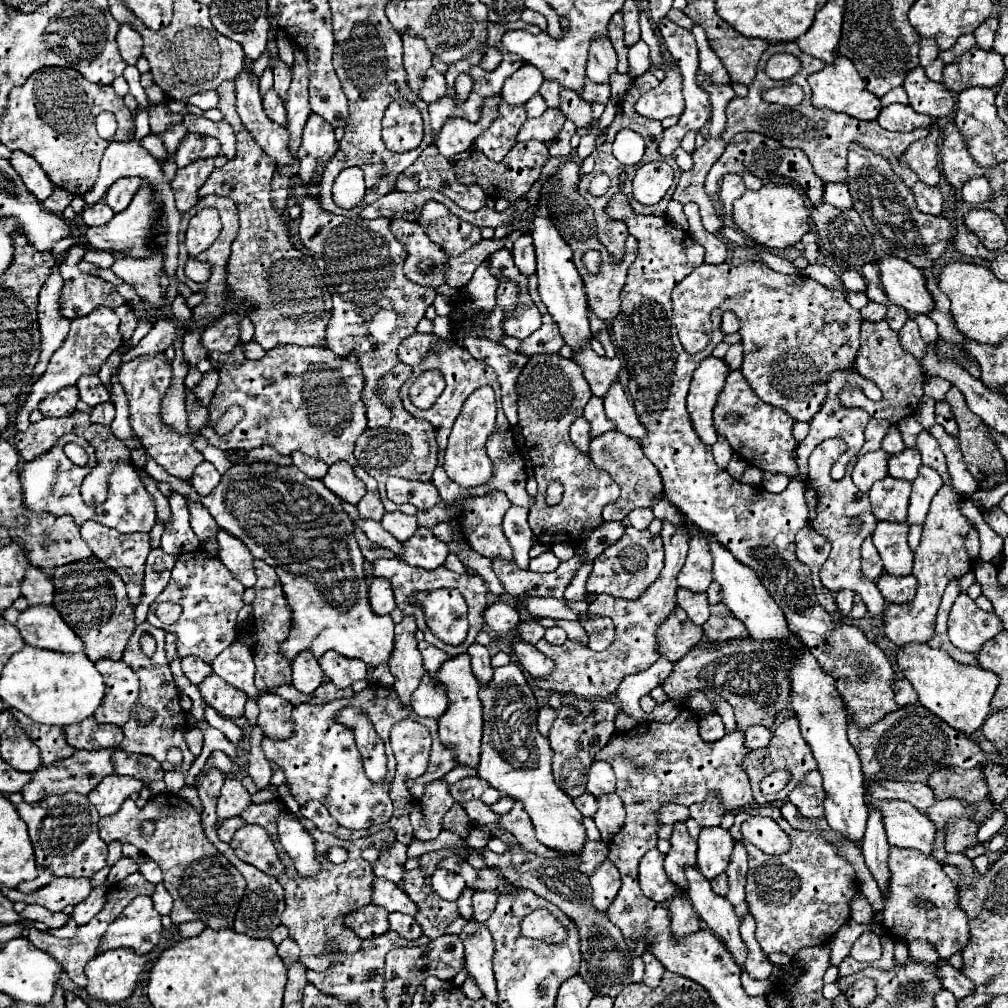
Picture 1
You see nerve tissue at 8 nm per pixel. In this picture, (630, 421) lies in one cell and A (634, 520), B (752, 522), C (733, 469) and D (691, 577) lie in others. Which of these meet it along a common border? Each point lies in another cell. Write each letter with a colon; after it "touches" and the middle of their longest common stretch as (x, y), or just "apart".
A: apart
B: touches (638, 418)
C: apart
D: apart

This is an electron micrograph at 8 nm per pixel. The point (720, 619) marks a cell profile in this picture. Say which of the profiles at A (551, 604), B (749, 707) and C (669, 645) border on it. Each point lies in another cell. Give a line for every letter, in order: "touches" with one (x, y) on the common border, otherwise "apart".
A: apart
B: touches (725, 640)
C: touches (703, 632)

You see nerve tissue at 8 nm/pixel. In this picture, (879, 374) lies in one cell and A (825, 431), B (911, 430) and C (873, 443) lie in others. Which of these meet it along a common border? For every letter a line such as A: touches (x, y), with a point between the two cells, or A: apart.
A: touches (873, 381)
B: touches (903, 417)
C: touches (882, 418)

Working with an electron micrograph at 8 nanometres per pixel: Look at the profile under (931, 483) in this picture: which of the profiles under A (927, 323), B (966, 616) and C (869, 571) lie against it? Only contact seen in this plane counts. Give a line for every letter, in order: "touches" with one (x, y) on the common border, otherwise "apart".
A: apart
B: apart
C: apart

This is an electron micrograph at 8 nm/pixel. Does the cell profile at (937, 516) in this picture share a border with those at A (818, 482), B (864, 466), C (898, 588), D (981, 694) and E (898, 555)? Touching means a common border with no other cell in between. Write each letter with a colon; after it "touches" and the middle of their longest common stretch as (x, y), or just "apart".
A: touches (884, 611)
B: apart
C: touches (914, 595)
D: touches (913, 642)
E: touches (912, 562)

